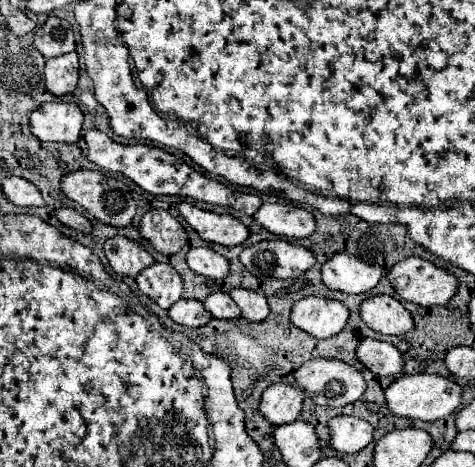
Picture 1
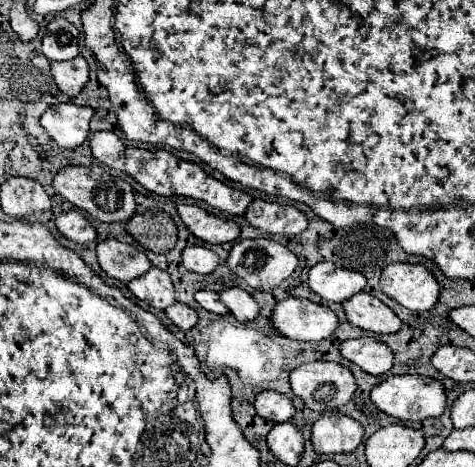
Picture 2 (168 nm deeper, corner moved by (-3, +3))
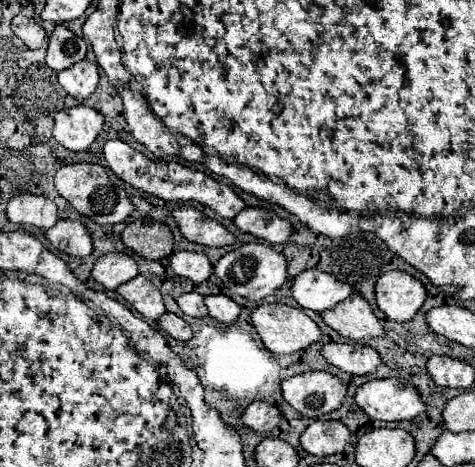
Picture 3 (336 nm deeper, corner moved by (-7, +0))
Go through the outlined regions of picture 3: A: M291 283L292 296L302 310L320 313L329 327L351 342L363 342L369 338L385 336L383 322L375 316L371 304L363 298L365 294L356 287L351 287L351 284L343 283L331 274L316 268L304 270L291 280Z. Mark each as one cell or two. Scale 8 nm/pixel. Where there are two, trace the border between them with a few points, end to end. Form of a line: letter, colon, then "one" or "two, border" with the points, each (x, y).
A: two, border (357, 290), (333, 307), (325, 309), (320, 313)

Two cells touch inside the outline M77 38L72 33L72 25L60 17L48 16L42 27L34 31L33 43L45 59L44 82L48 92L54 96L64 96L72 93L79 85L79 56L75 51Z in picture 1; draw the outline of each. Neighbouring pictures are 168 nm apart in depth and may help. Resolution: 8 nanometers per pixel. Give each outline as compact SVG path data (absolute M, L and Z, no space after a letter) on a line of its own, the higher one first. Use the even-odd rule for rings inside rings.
M48 16L46 23L33 33L34 46L44 59L75 51L76 40L72 25L56 16Z
M76 51L45 59L44 82L54 96L72 93L79 85L79 58Z

